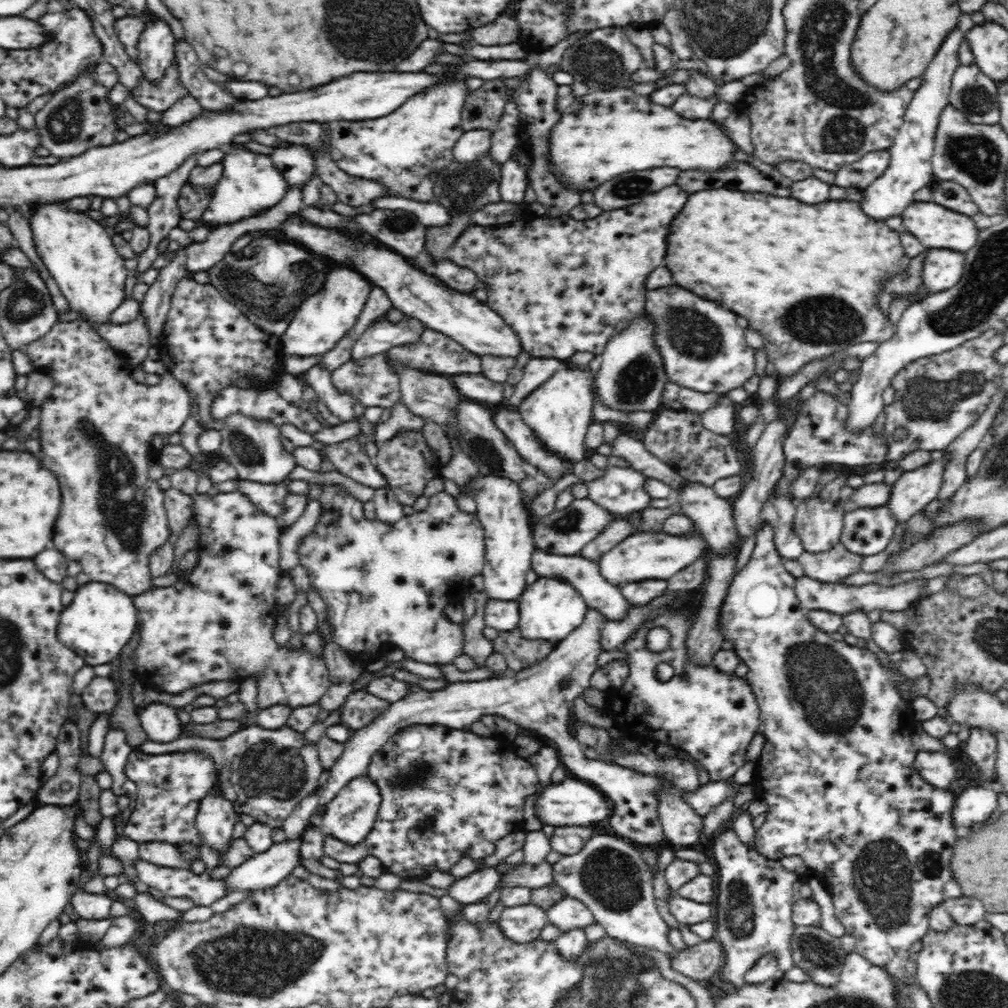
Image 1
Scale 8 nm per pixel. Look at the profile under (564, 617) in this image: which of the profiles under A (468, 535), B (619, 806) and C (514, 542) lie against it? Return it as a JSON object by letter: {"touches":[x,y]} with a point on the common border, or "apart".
{"A":"apart","B":{"touches":[574,629]},"C":{"touches":[521,592]}}

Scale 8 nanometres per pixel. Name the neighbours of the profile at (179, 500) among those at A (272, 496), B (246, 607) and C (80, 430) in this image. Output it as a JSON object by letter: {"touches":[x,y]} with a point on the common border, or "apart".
{"A":"apart","B":{"touches":[192,507]},"C":{"touches":[166,512]}}

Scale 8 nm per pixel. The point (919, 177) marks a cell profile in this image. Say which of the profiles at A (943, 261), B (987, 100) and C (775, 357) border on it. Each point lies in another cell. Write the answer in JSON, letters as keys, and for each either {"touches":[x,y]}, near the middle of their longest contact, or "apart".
{"A":"apart","B":{"touches":[950,84]},"C":{"touches":[869,215]}}

